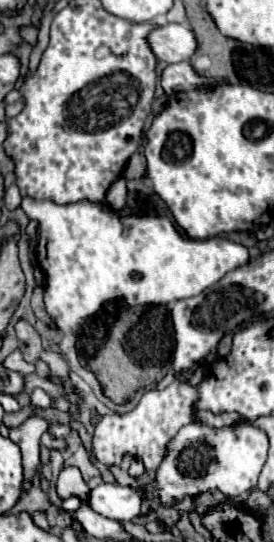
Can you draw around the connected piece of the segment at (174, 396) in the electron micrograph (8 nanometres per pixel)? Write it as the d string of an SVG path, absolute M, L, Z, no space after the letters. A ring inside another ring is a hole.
M174 380L168 388L164 390L150 390L146 392L138 406L128 412L128 414L108 414L104 416L98 426L94 428L92 434L92 454L98 462L106 464L106 466L118 466L118 462L122 462L124 454L130 456L138 456L146 470L158 470L162 458L166 456L166 446L168 442L178 434L178 430L190 422L198 422L204 426L212 426L212 428L222 428L222 426L234 426L240 422L246 422L244 416L240 416L238 412L222 412L222 414L212 414L206 410L198 410L194 404L198 402L198 388Z

